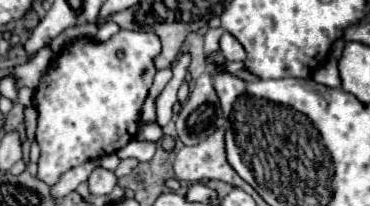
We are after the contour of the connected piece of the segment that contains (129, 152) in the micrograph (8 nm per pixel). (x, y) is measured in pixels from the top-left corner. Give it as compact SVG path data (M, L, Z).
M133 137L123 149L117 151L117 155L119 155L121 159L125 159L125 157L135 157L137 161L147 161L147 155L151 157L151 155L155 153L155 149L157 149L155 143L151 143L151 141L139 141L137 137Z

